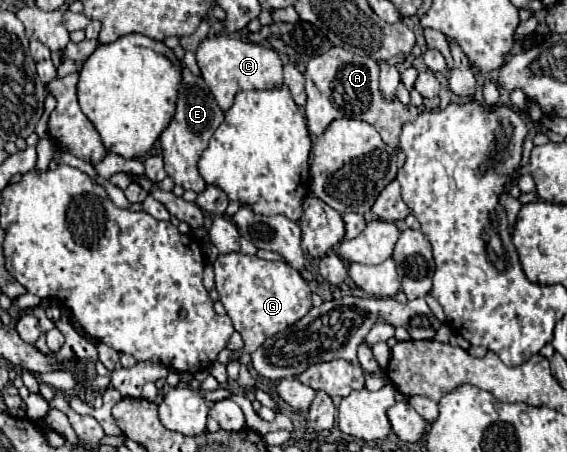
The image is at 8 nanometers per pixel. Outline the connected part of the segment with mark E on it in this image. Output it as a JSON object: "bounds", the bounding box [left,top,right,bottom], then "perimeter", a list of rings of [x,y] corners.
{"bounds":[160,67,224,193],"perimeter":[[[182,67],[182,81],[180,81],[180,91],[178,91],[178,101],[176,101],[176,113],[170,125],[160,135],[164,167],[176,185],[182,185],[184,189],[192,189],[196,193],[200,193],[206,187],[204,179],[198,173],[198,159],[202,151],[208,147],[210,137],[214,135],[216,127],[222,121],[224,121],[224,113],[218,107],[210,89],[206,87],[204,79],[194,75],[188,67]]]}

